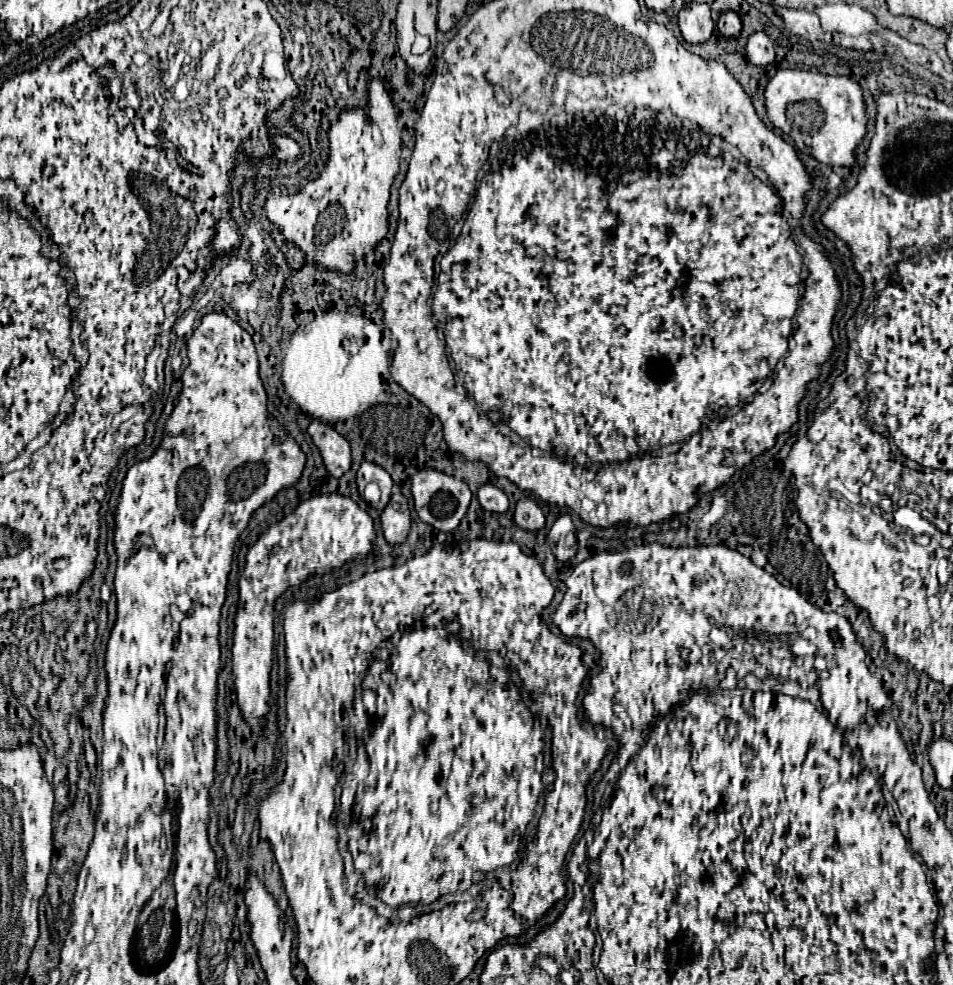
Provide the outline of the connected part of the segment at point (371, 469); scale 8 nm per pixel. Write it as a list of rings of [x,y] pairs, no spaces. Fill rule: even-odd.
[[[362,462],[360,470],[358,470],[356,482],[358,482],[360,494],[364,494],[364,486],[366,486],[368,482],[376,482],[376,484],[380,486],[380,492],[382,492],[380,502],[376,504],[376,508],[378,508],[378,510],[384,510],[384,508],[386,508],[386,504],[390,502],[390,490],[392,490],[392,484],[394,484],[394,482],[392,482],[390,474],[388,474],[382,466],[372,464],[372,462]]]

